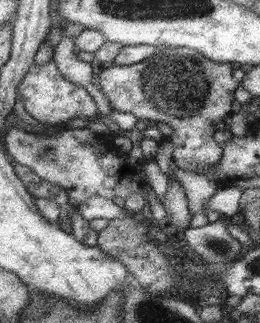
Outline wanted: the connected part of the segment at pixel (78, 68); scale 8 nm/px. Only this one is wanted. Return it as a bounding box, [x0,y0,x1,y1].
[53,37,112,115]

